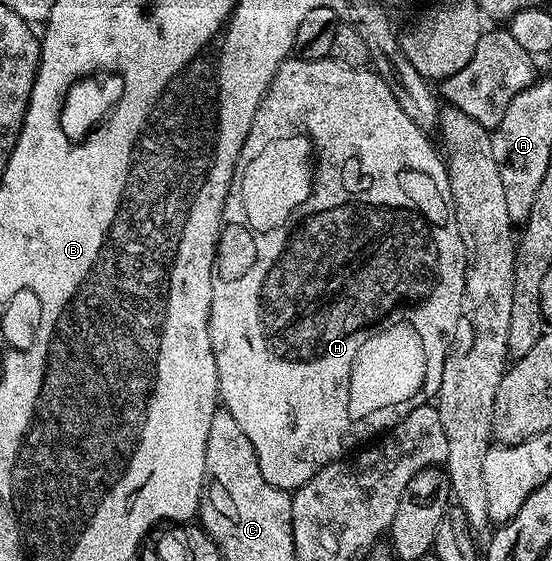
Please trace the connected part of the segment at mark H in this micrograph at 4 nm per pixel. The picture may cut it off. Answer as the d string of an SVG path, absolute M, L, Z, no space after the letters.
M289 58L274 76L274 82L268 88L268 93L260 100L258 110L254 114L254 122L250 126L250 134L246 134L246 142L240 151L240 157L236 163L236 178L228 191L228 197L224 203L224 219L220 229L220 243L216 246L216 266L212 270L212 306L210 308L210 342L214 350L214 362L218 366L218 382L220 383L220 398L223 407L232 415L234 422L242 426L242 434L250 438L250 442L256 451L258 466L262 470L262 478L270 482L270 486L285 490L295 490L310 482L318 470L322 470L327 464L334 460L339 460L345 455L344 451L348 448L348 440L352 444L360 444L363 440L368 440L371 436L379 437L395 428L410 410L414 410L420 404L427 404L440 391L440 383L444 374L444 362L450 355L448 344L439 336L439 332L444 332L447 328L456 328L460 324L460 316L465 315L466 301L464 299L464 276L468 273L468 258L464 255L464 243L460 233L460 222L456 218L456 203L452 200L452 179L448 177L447 163L436 153L436 148L431 144L429 133L424 132L414 122L410 122L410 117L406 115L406 110L398 106L398 98L390 90L390 86L381 78L379 71L372 70L364 66L353 66L351 64L341 64L335 58L325 58L323 60L302 60L299 58Z

